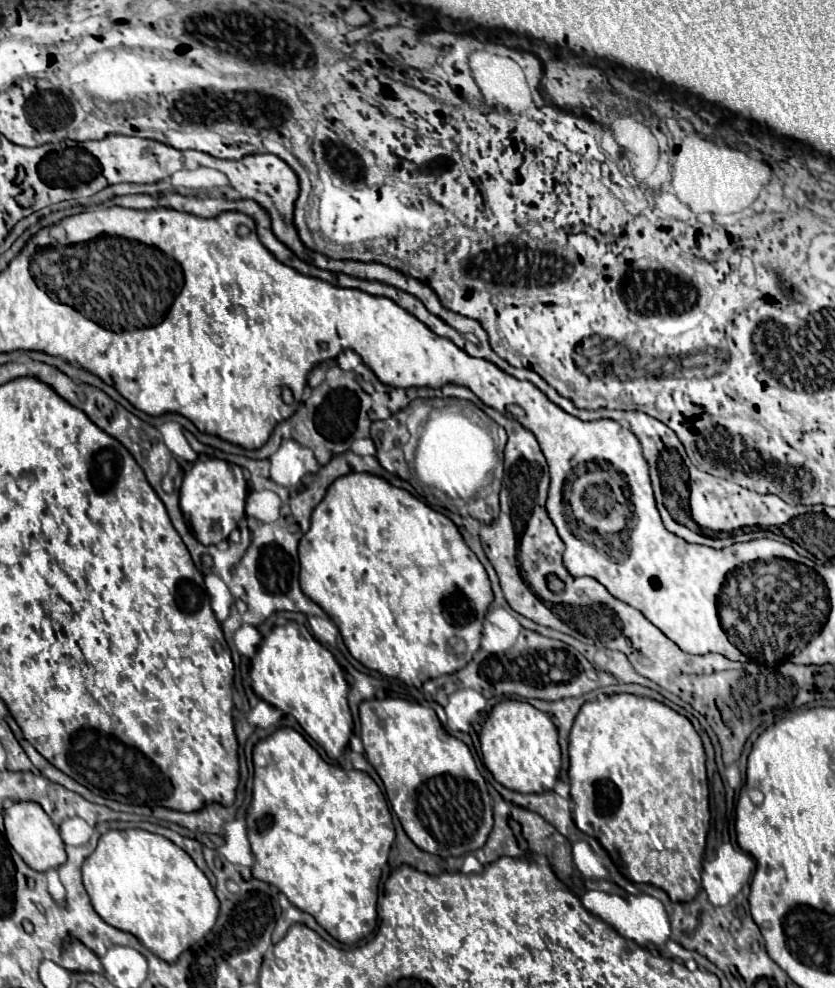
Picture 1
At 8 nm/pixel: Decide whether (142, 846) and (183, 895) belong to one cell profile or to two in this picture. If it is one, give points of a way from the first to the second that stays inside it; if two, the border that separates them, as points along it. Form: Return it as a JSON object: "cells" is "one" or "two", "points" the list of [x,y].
{"cells":"one","points":[[142,877],[176,891]]}

